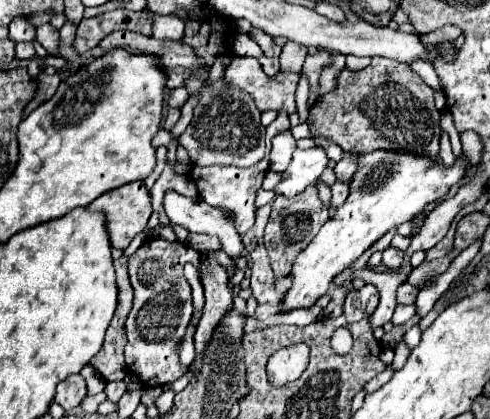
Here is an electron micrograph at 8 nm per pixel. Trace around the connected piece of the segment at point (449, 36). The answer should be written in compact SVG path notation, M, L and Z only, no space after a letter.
M445 25L431 33L421 36L424 43L432 44L437 42L455 41L461 35L461 30L455 25Z

